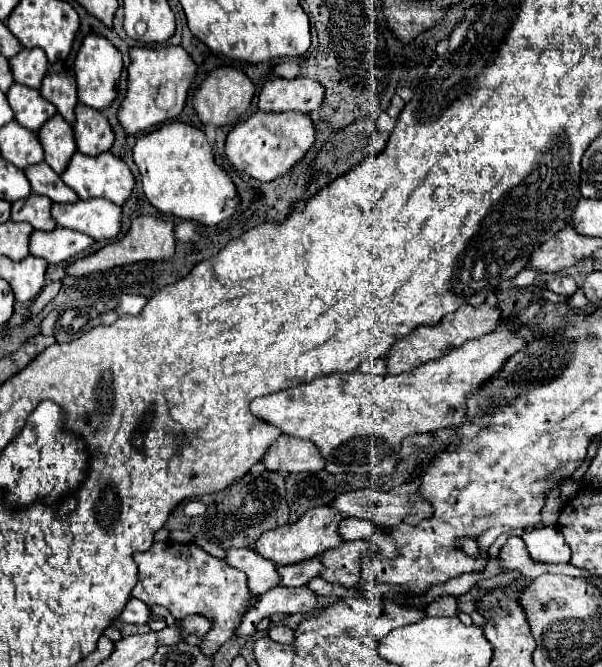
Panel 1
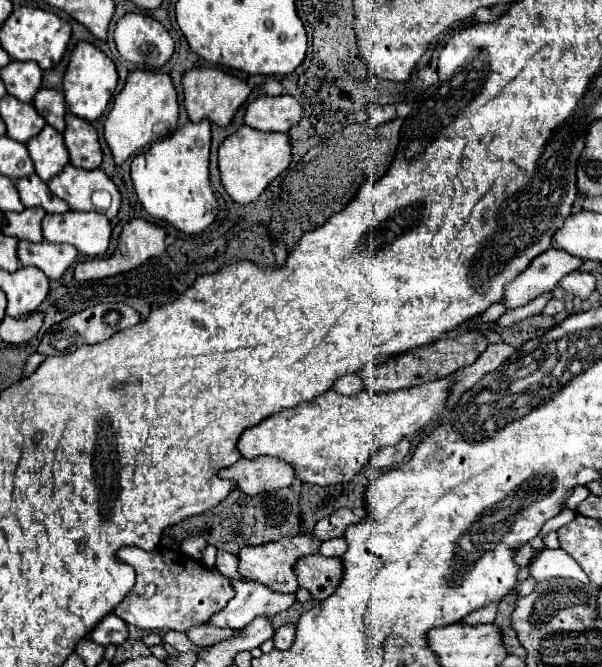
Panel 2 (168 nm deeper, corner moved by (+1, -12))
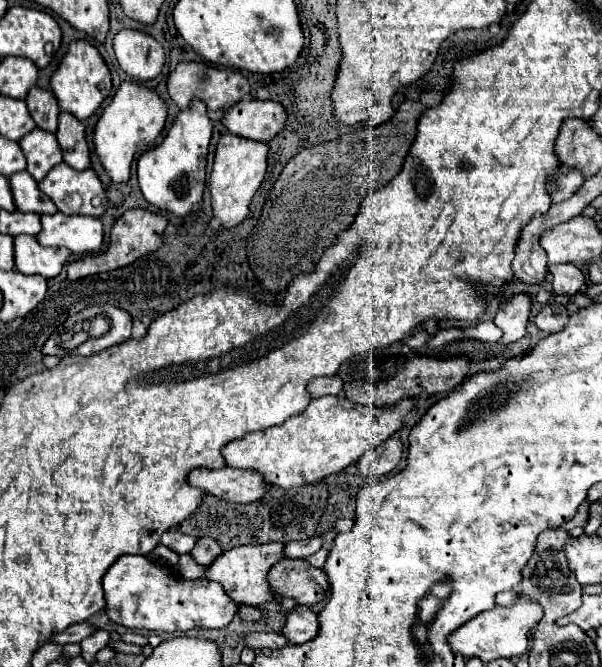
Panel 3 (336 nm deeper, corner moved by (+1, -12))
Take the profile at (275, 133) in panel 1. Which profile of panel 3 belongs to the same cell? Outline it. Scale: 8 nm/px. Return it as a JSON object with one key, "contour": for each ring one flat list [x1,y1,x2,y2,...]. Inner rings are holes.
{"contour":[[223,134,219,138,211,172,211,196,215,218,219,218,225,228,237,226,247,216,251,198,265,180,265,172,267,172,267,142,255,142,233,134]]}

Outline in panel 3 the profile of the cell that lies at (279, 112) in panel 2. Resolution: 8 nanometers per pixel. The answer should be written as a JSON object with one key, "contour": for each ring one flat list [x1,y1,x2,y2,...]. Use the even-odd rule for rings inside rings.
{"contour":[[275,100,237,102,229,110,225,110,223,116,223,124,231,134,261,142,273,140,285,128,285,122,287,112,283,104]]}

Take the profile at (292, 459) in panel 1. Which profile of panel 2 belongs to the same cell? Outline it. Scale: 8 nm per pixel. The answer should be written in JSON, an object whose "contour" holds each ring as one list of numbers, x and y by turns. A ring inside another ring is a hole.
{"contour":[[259,458,259,460,237,460,233,466,223,468,219,478,233,480,235,486,247,496,259,496,263,492,271,492,283,486,291,486,295,480,295,472,283,464,283,460,275,458]]}

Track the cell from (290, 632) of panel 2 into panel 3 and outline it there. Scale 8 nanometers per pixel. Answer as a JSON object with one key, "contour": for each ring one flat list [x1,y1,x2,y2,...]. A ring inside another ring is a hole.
{"contour":[[299,606,289,614,287,624,283,626,281,634,287,636,287,640,291,644,303,644,307,640,311,640,317,634,317,622,315,622,315,614,299,614]]}

